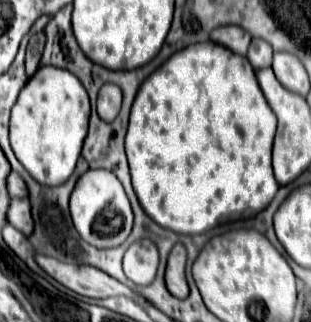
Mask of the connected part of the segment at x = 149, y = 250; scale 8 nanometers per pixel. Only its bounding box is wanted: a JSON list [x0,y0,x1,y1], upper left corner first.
[123,238,159,284]

